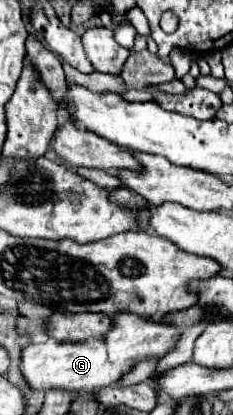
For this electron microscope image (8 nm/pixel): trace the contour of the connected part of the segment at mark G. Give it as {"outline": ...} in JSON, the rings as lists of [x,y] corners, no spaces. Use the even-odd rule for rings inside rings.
{"outline":[[[120,313],[112,317],[112,329],[104,337],[90,337],[86,341],[70,343],[48,339],[40,345],[28,345],[22,351],[22,373],[32,389],[68,389],[68,391],[92,391],[118,383],[144,359],[162,359],[170,353],[180,337],[178,327],[156,321],[152,317],[140,317],[134,313]]]}

